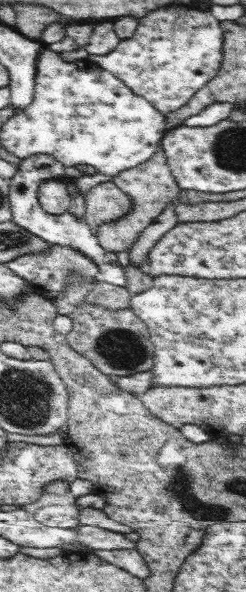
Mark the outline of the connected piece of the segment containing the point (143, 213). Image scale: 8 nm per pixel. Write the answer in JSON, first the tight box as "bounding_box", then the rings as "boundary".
{"bounding_box":[100,145,178,253],"boundary":[[[160,145],[157,147],[155,155],[145,163],[141,163],[137,167],[126,169],[118,173],[112,181],[119,187],[123,188],[126,195],[132,200],[132,211],[114,221],[114,225],[104,225],[100,227],[100,237],[104,235],[104,249],[112,253],[120,253],[130,249],[138,235],[160,215],[160,212],[166,207],[168,202],[177,203],[178,187],[174,176],[167,163],[167,156]]]}

